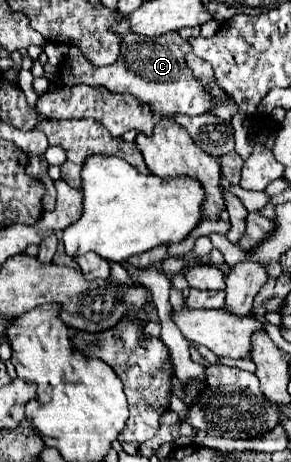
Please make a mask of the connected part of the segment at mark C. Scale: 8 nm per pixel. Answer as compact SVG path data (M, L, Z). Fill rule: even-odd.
M126 19L114 23L111 31L120 35L120 57L114 65L96 67L92 65L78 47L70 47L70 53L64 59L64 85L104 85L110 91L132 93L142 103L152 107L152 113L158 117L170 117L176 113L182 115L202 115L212 113L216 107L214 99L208 97L204 85L192 75L192 69L186 65L186 55L192 51L190 43L184 41L178 33L166 33L160 37L142 37L130 31Z

